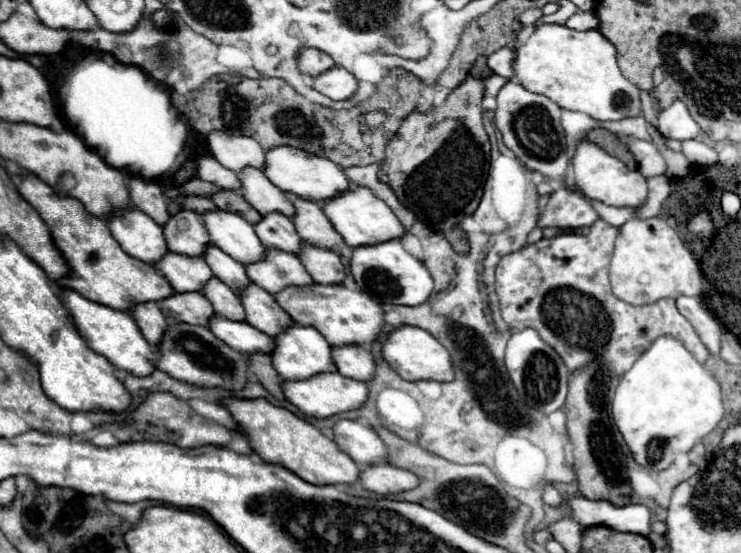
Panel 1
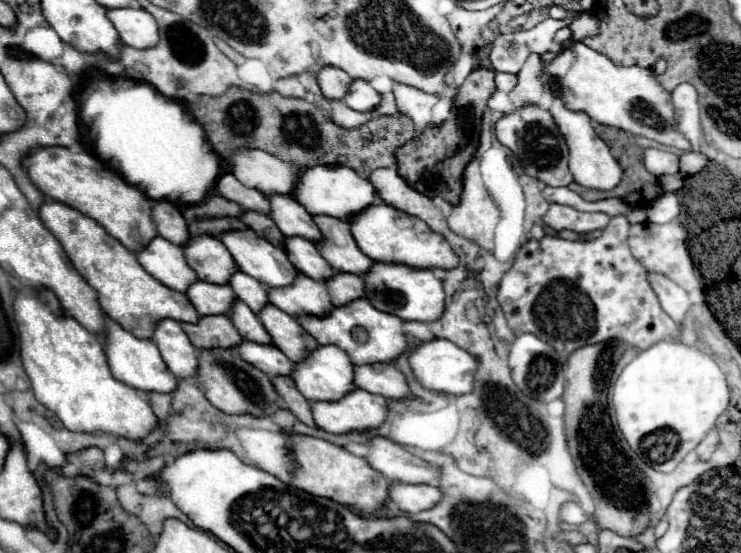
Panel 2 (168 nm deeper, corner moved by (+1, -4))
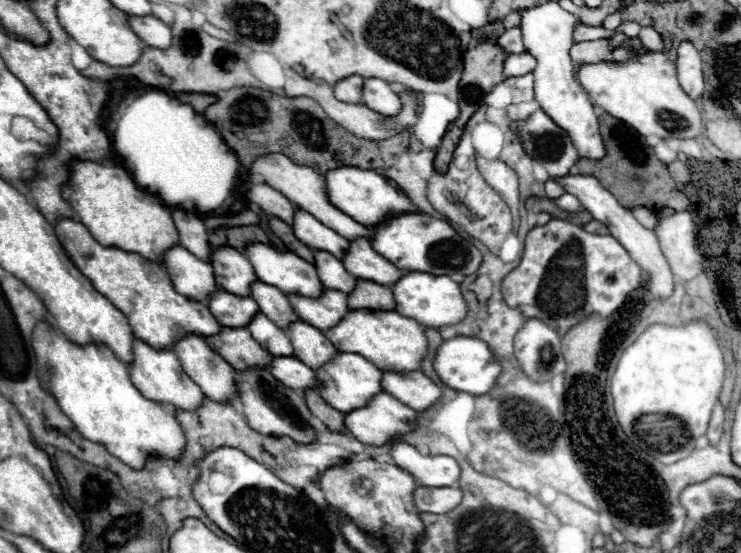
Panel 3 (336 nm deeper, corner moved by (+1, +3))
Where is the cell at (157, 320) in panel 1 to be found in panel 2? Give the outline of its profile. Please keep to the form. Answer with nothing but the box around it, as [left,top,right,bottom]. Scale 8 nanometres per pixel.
[153,319,197,379]

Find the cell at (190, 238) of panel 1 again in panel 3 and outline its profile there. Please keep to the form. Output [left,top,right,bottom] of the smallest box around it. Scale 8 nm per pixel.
[211,246,257,296]

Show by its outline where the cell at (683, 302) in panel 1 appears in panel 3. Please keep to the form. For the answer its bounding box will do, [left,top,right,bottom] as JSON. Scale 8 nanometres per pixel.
[551,174,675,298]

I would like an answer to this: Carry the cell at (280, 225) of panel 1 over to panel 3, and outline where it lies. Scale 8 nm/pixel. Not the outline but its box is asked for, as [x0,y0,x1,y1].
[315,252,355,292]

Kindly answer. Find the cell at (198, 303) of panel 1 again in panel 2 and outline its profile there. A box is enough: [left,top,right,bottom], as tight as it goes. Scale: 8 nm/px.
[181,315,241,349]

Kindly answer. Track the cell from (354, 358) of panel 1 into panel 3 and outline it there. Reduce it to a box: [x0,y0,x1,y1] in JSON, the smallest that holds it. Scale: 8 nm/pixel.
[383,370,441,412]

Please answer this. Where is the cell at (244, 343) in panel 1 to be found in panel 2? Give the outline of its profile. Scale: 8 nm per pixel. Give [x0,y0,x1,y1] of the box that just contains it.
[233,341,293,377]

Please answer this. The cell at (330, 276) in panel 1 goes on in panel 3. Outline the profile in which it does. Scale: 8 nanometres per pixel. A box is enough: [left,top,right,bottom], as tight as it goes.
[349,280,395,310]

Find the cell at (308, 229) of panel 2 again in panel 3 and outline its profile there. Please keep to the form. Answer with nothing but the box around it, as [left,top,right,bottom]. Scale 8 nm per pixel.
[293,210,349,260]

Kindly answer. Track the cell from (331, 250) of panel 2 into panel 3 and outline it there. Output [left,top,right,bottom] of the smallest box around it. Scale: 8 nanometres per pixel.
[343,238,405,286]

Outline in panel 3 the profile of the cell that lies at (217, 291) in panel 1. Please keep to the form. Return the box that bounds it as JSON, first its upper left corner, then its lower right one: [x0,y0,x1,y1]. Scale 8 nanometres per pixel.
[247,312,293,356]

